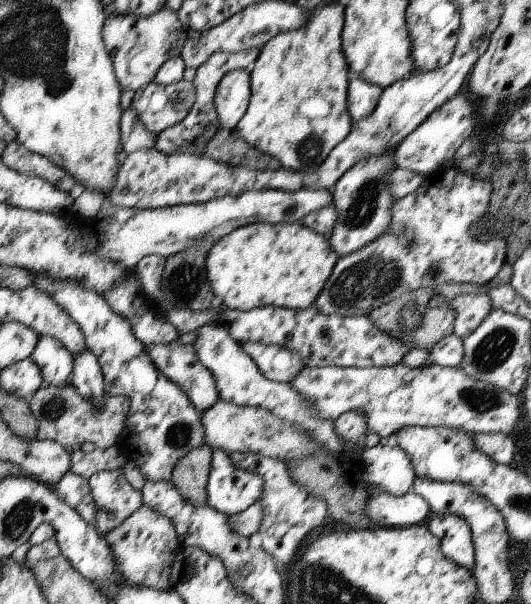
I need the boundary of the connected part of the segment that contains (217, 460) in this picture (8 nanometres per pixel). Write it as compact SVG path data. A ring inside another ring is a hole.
M211 450L208 506L227 516L236 515L256 503L263 491L264 479L258 473L236 469L226 451Z

